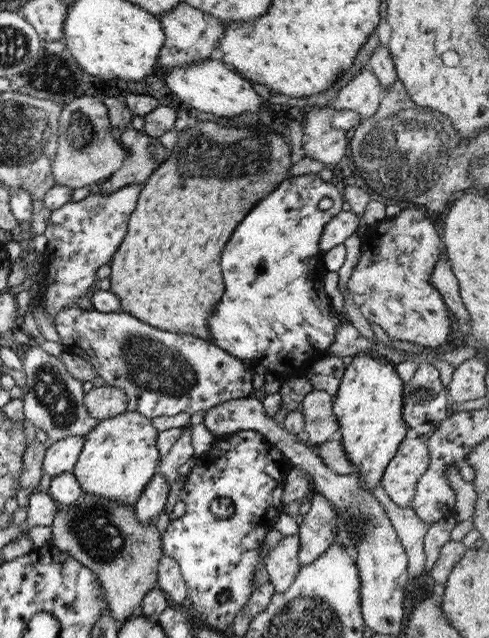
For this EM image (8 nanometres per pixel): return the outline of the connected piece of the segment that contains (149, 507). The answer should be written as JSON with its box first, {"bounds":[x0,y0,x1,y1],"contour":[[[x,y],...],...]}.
{"bounds":[134,471,168,524],"contour":[[[156,471],[134,503],[138,522],[153,524],[153,519],[164,509],[168,489],[167,480]]]}

